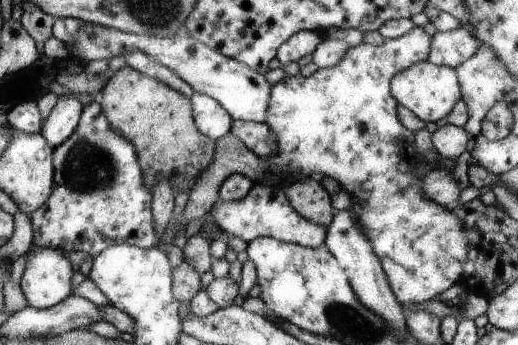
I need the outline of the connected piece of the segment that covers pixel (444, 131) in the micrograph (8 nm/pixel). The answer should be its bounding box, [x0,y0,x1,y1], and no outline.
[431,124,469,159]

